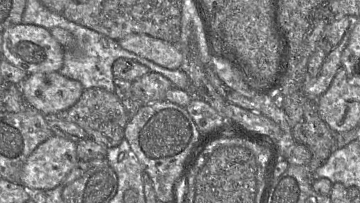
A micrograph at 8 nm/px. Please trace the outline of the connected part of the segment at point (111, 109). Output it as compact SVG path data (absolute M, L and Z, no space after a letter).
M98 87L85 89L80 99L72 107L46 117L76 123L85 130L87 137L107 148L118 146L121 143L124 139L125 127L130 119L129 113L116 94Z

